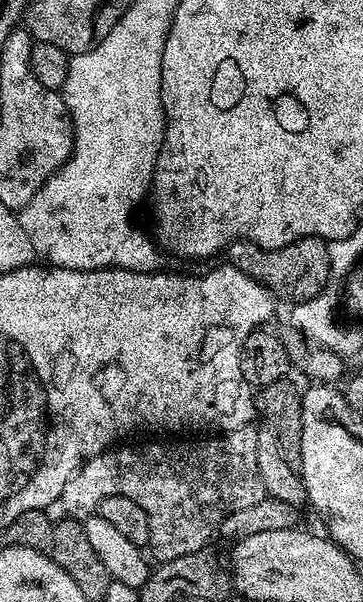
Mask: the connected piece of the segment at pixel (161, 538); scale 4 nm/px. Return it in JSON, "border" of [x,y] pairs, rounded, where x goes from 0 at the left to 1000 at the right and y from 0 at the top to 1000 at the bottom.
{"border":[[[689,706],[683,709],[661,709],[645,716],[625,716],[601,721],[595,726],[510,726],[501,736],[388,736],[380,743],[333,743],[344,739],[322,739],[309,746],[289,749],[278,756],[264,756],[248,762],[237,762],[234,771],[196,792],[196,799],[185,799],[185,806],[174,806],[174,819],[163,831],[163,842],[171,842],[176,854],[196,862],[220,862],[226,865],[245,862],[253,855],[267,854],[267,841],[295,826],[317,826],[336,822],[339,826],[361,826],[361,832],[375,832],[394,844],[394,852],[405,852],[405,867],[416,870],[416,892],[410,894],[410,909],[421,915],[419,927],[433,932],[463,932],[482,925],[504,925],[515,919],[537,919],[540,915],[567,914],[576,894],[590,887],[601,887],[601,875],[609,862],[642,847],[672,846],[683,841],[711,837],[713,832],[733,829],[730,807],[713,792],[713,764],[708,751],[708,709]]]}

